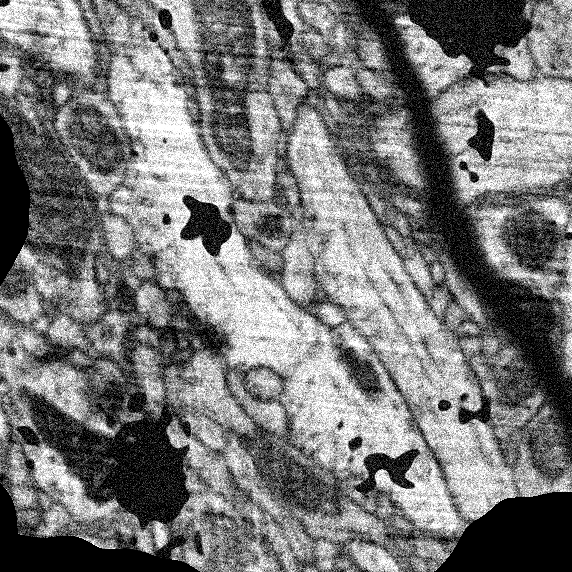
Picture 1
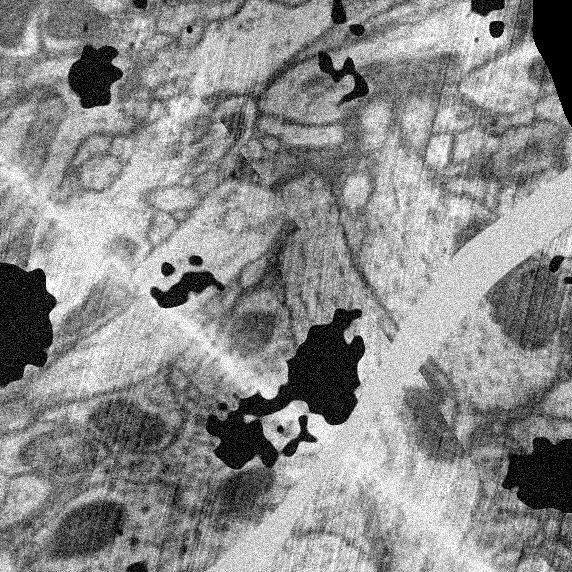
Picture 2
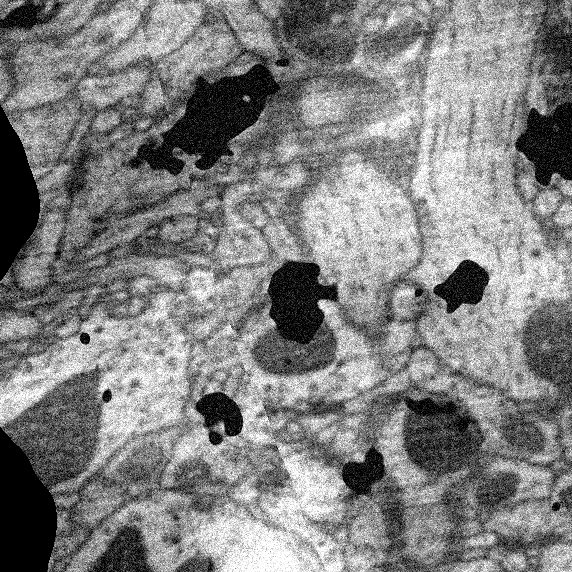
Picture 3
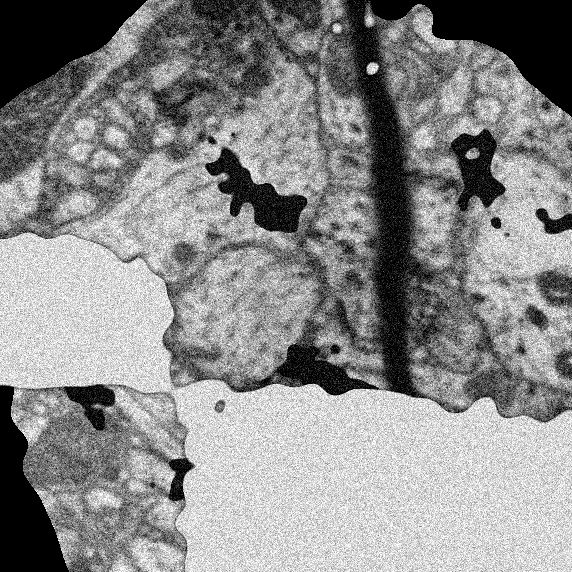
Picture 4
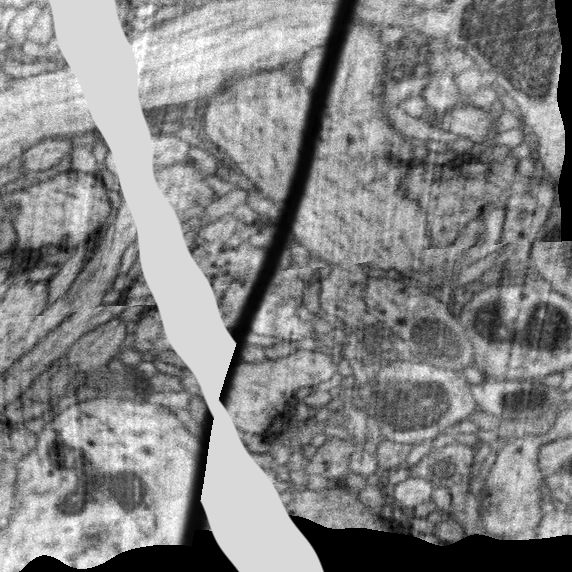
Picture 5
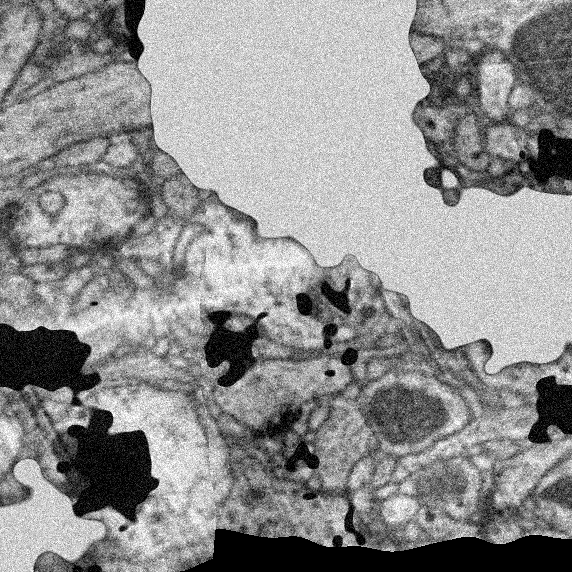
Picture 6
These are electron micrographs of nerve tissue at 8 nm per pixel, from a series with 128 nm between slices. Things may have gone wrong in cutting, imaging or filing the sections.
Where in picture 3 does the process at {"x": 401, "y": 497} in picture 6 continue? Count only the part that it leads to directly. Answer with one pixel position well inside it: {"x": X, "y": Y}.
{"x": 482, "y": 571}

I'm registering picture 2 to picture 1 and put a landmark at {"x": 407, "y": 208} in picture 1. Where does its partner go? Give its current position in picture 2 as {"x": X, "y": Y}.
{"x": 275, "y": 285}

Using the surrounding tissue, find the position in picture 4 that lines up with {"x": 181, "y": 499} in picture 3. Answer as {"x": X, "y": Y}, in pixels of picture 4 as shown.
{"x": 511, "y": 339}

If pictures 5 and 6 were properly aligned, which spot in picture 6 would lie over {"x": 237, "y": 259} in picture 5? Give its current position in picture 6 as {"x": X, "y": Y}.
{"x": 225, "y": 252}

